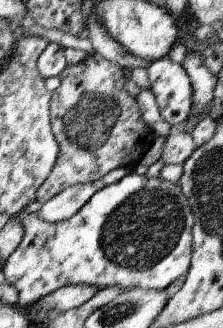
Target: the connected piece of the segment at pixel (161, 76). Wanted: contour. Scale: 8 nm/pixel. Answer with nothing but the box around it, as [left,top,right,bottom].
[146,57,194,127]

